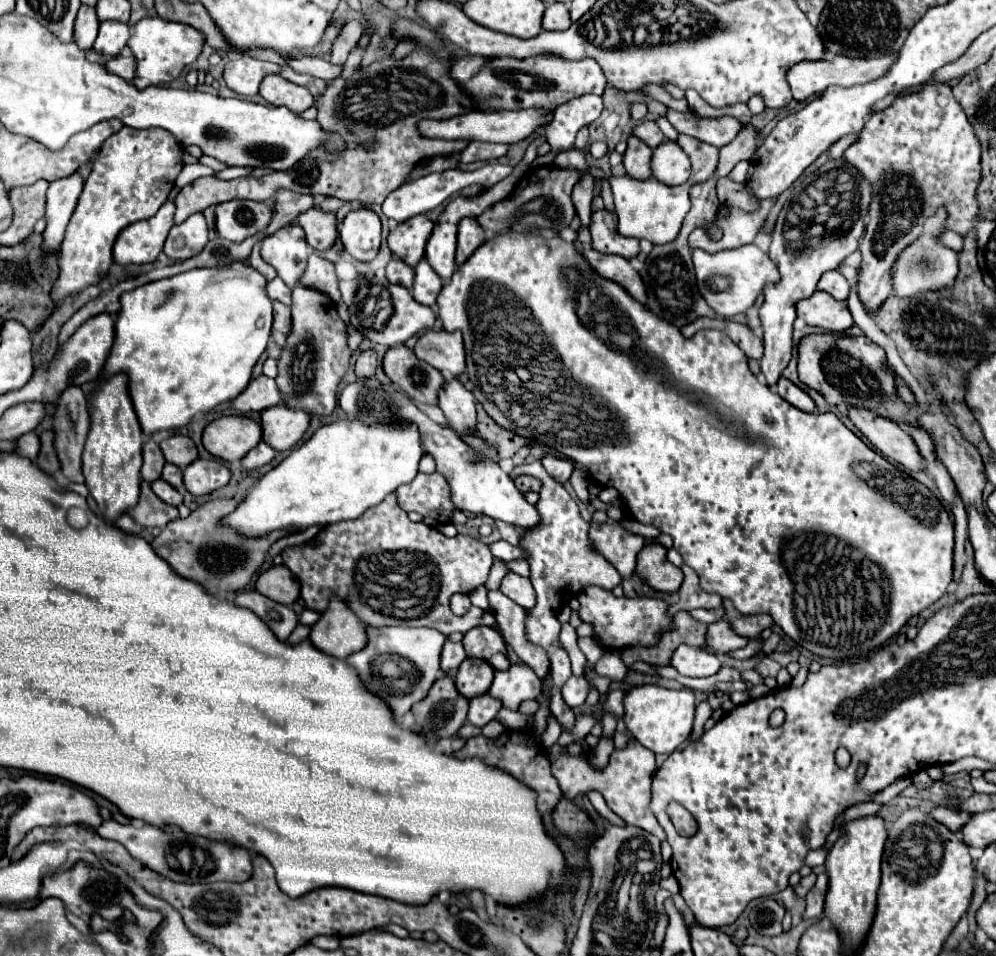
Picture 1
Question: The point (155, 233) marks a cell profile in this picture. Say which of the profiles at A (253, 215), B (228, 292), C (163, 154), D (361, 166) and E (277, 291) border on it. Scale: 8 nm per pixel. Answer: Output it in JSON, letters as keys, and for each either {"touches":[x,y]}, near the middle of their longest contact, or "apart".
{"A":"apart","B":"apart","C":{"touches":[130,224]},"D":{"touches":[174,209]},"E":"apart"}

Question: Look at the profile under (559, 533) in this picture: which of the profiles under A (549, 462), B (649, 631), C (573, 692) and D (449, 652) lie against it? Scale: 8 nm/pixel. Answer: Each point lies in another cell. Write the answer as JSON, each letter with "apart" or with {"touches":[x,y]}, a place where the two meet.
{"A":{"touches":[547,472]},"B":{"touches":[592,586]},"C":{"touches":[565,681]},"D":"apart"}

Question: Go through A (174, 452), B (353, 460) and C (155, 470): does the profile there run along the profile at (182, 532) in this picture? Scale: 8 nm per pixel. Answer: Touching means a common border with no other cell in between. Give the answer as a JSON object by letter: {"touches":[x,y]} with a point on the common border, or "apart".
{"A":"apart","B":{"touches":[241,535]},"C":"apart"}

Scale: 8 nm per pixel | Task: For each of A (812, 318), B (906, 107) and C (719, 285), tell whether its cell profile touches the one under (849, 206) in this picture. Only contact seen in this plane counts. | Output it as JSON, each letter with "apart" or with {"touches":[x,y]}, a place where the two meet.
{"A":{"touches":[800,300]},"B":{"touches":[870,193]},"C":{"touches":[777,270]}}

